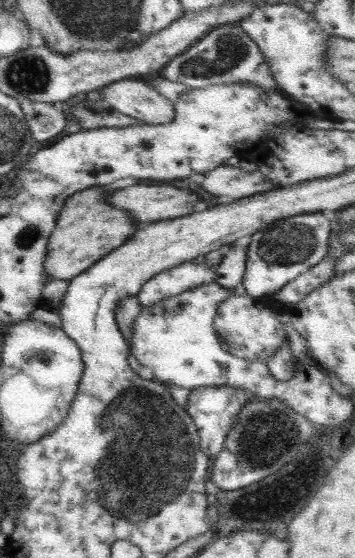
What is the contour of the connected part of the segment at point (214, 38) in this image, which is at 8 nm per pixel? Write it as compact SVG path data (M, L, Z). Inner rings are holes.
M234 23L210 27L205 35L190 44L182 54L170 59L160 70L160 76L151 82L162 93L162 96L172 101L172 104L176 104L176 99L180 97L180 94L190 88L230 83L248 83L266 91L287 94L282 88L278 88L276 80L272 78L268 64L256 42L238 24Z

